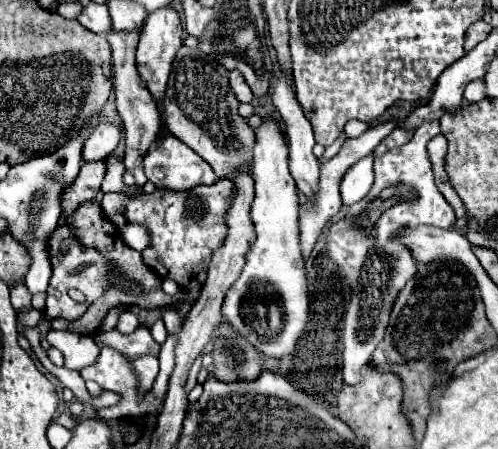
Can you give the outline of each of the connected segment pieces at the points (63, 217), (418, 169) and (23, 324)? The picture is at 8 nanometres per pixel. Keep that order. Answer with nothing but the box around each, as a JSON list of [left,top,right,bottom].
[[58,161,106,233],[326,121,456,387],[16,305,42,335]]

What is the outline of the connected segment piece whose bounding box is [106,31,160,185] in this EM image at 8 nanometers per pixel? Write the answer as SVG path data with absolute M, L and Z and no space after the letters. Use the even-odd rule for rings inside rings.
M110 31L106 35L110 47L112 47L112 71L114 71L114 93L116 93L116 109L122 117L124 123L124 131L126 131L126 153L124 153L124 165L126 171L130 171L136 179L138 185L144 185L148 179L144 175L144 167L142 167L142 159L148 153L148 149L154 145L156 137L158 137L158 129L160 129L160 115L156 109L156 103L150 95L150 91L146 89L146 85L142 83L138 71L136 71L136 63L134 63L134 53L136 53L136 43L138 43L140 33L132 31L132 33L114 33Z

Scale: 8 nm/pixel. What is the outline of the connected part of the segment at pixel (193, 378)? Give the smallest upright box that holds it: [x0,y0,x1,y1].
[185,357,202,395]

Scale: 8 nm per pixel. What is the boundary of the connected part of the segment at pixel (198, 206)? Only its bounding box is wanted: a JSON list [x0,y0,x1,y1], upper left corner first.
[100,179,234,295]

